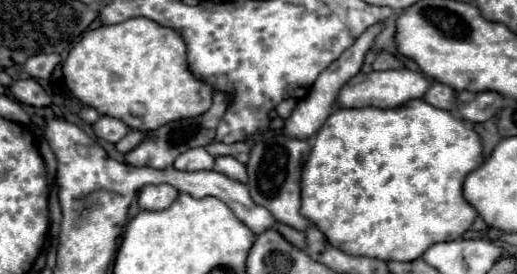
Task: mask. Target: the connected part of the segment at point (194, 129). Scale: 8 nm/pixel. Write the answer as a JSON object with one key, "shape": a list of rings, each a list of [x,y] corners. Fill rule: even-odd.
{"shape":[[[217,91],[213,95],[213,105],[211,105],[211,109],[207,113],[203,113],[201,117],[195,117],[195,119],[181,119],[181,121],[175,121],[175,123],[167,123],[167,125],[163,125],[163,127],[159,127],[155,131],[149,131],[147,137],[141,141],[141,145],[125,155],[125,161],[129,165],[133,165],[133,167],[145,167],[145,165],[153,167],[153,169],[171,167],[175,157],[181,155],[183,151],[193,149],[193,147],[201,147],[201,145],[209,145],[215,139],[217,123],[225,115],[229,103],[231,103],[229,95],[223,93],[223,91]]]}

